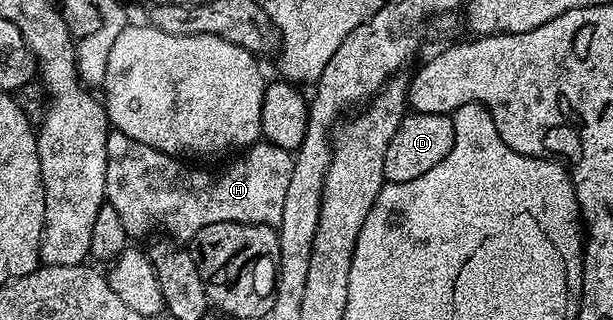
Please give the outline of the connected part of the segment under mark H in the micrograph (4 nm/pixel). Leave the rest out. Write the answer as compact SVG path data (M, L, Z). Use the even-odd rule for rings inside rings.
M111 131L106 144L106 204L116 211L116 215L120 215L120 223L124 223L124 231L130 239L146 237L153 229L163 229L166 232L163 234L179 243L186 243L193 239L200 227L225 221L277 227L284 215L288 182L294 174L294 153L262 139L257 145L239 152L235 157L238 158L215 173L210 169L193 169L190 166L193 164L175 157L173 153L153 149L148 147L148 143L140 143L140 139Z

